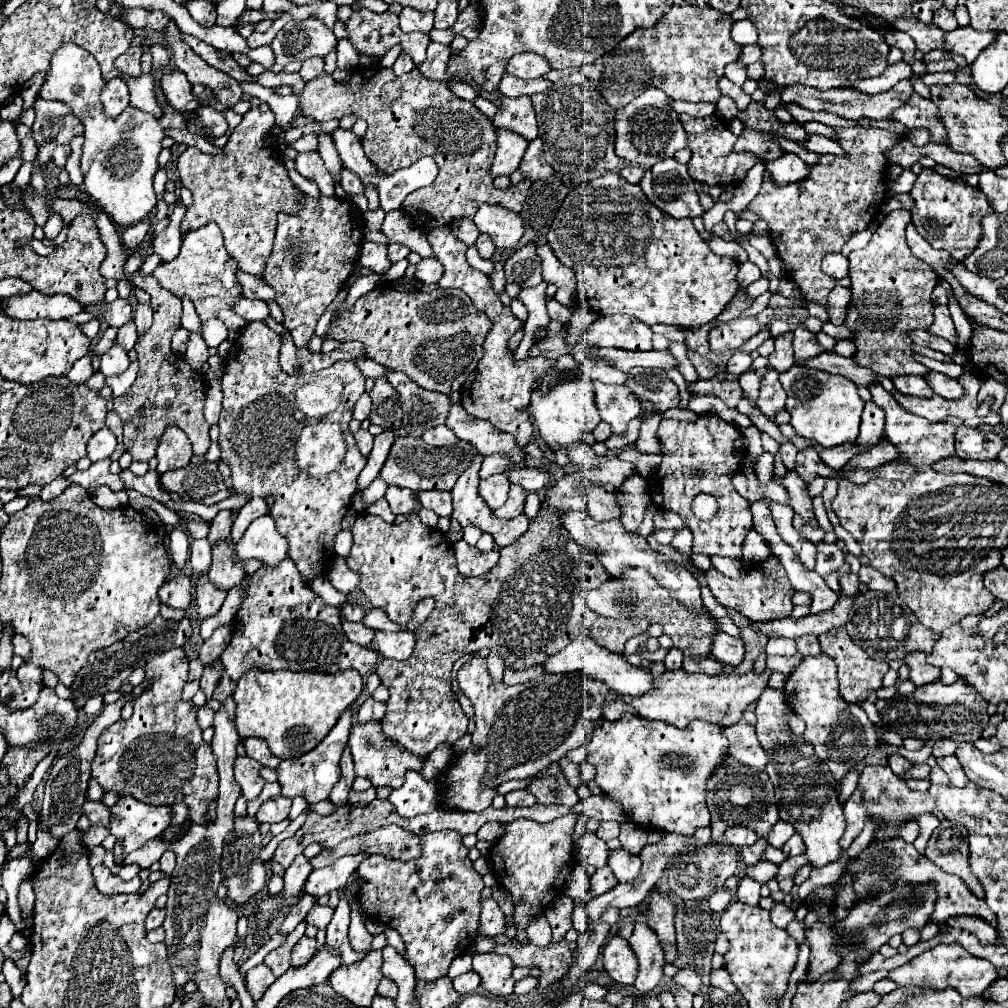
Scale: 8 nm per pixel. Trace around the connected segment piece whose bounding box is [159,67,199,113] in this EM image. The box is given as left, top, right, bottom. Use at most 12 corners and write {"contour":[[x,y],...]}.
{"contour":[[165,69],[159,85],[177,111],[195,111],[199,101],[179,69]]}

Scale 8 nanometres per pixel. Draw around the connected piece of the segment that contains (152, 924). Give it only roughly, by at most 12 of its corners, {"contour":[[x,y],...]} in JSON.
{"contour":[[153,907],[145,929],[157,929],[163,925],[165,909]]}

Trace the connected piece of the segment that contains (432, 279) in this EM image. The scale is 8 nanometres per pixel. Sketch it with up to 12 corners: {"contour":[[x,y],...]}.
{"contour":[[423,257],[417,263],[415,279],[437,283],[443,265],[435,257]]}

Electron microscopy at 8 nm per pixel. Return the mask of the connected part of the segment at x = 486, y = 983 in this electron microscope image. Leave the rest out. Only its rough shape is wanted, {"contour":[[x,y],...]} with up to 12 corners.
{"contour":[[505,955],[473,957],[473,971],[493,995],[513,993],[513,963]]}

